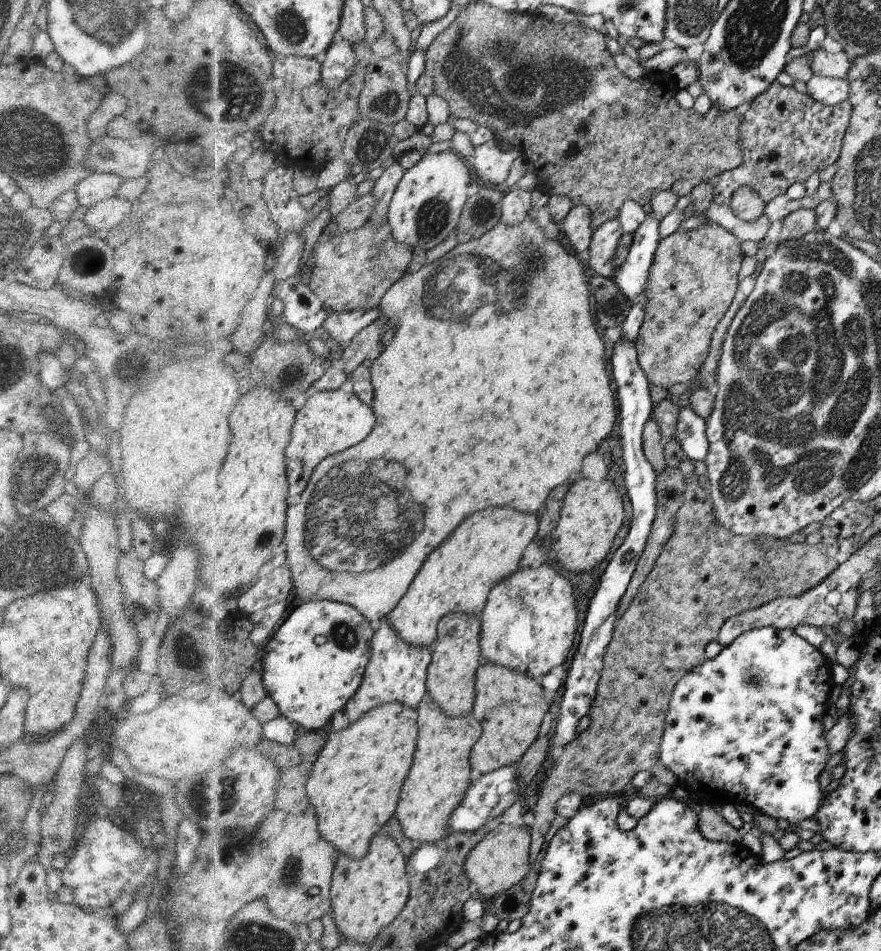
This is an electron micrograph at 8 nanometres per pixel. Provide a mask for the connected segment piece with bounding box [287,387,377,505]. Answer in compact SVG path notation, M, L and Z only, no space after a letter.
M349 387L335 391L319 390L309 397L297 414L293 441L287 450L291 486L289 504L297 505L302 502L302 495L322 462L364 442L376 428L377 414L374 408Z

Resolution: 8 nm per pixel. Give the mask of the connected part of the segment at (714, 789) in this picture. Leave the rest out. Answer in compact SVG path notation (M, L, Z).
M762 627L749 630L737 636L733 644L721 650L718 656L706 659L676 683L671 694L669 709L664 714L665 725L659 760L677 776L676 784L686 788L690 794L698 795L701 802L718 804L721 807L725 804L734 804L739 808L758 810L776 820L784 818L788 820L791 829L798 829L798 824L802 820L813 818L821 807L823 799L824 792L820 792L818 774L824 770L824 764L828 762L829 750L824 742L824 730L822 730L822 712L826 710L828 694L830 694L830 662L822 656L818 648L814 648L810 642L789 628L780 630L774 627Z

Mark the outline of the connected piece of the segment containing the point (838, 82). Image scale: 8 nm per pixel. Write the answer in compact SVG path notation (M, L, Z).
M812 75L807 84L807 93L810 98L826 106L834 106L849 98L850 85L848 78L833 79Z

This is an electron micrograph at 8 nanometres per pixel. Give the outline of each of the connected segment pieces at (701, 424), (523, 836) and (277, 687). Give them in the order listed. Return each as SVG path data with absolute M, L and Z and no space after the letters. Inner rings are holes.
M690 406L680 407L675 438L681 444L684 454L694 462L705 462L708 454L709 442L705 430L706 421L701 416L698 416Z
M497 822L490 832L468 853L464 863L465 875L474 888L474 894L482 894L489 900L498 892L504 892L527 877L531 868L530 832L528 828L516 828L512 824Z
M312 601L300 605L266 644L263 656L263 674L271 696L277 700L281 711L294 724L314 732L325 729L332 718L342 712L356 697L365 681L365 674L373 657L373 640L376 625L362 614L358 607L340 601Z

